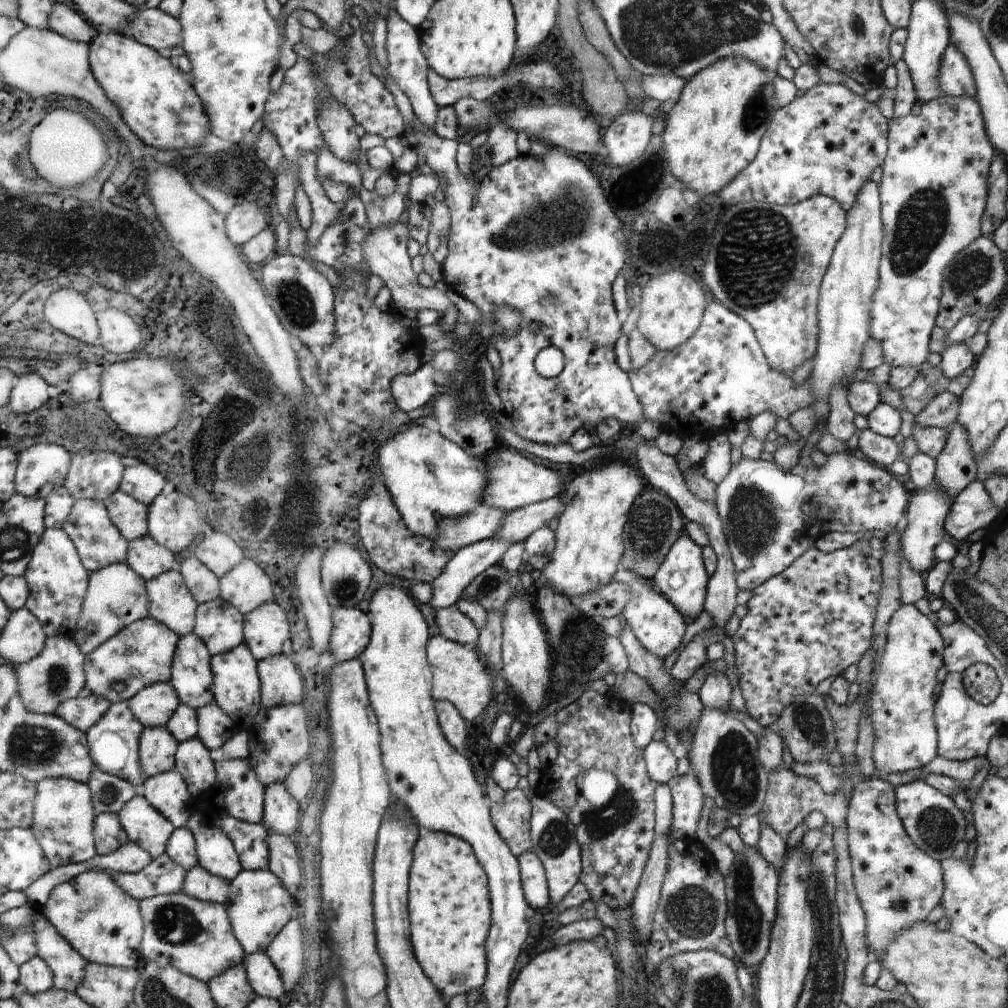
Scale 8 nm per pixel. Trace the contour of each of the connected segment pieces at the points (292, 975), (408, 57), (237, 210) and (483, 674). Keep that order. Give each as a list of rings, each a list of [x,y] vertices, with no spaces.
[[[297,919],[291,922],[271,942],[270,948],[265,950],[271,961],[281,974],[284,994],[290,992],[296,986],[296,980],[300,980],[304,966],[303,929]]]
[[[395,10],[386,18],[386,21],[388,27],[386,40],[389,62],[388,72],[398,83],[398,86],[407,94],[414,114],[419,121],[427,129],[434,132],[433,128],[437,126],[436,120],[438,119],[440,108],[435,103],[427,83],[427,74],[430,68],[427,65],[425,56],[421,53],[417,32],[413,26],[402,20],[402,17]]]
[[[255,198],[239,200],[225,218],[226,234],[238,248],[267,226],[270,219],[260,211]]]
[[[435,635],[428,641],[427,655],[428,662],[435,666],[434,695],[437,702],[451,702],[459,707],[460,714],[465,719],[476,718],[492,698],[492,676],[476,649],[470,646],[466,648],[466,645],[456,644],[442,635]]]

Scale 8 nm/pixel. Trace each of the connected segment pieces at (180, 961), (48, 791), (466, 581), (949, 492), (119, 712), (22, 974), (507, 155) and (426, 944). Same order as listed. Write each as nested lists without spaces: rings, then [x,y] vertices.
[[[184,892],[172,893],[171,895],[156,895],[155,897],[149,898],[142,902],[143,911],[143,922],[146,928],[143,930],[143,940],[142,940],[142,959],[145,963],[156,963],[160,966],[166,964],[174,964],[178,967],[184,974],[190,975],[194,978],[200,979],[202,982],[207,984],[211,978],[220,976],[223,972],[231,969],[233,966],[240,965],[242,963],[242,958],[244,958],[244,950],[240,943],[236,940],[234,933],[231,931],[230,919],[228,918],[226,907],[220,903],[213,903],[210,901],[203,901],[192,895],[187,895]]]
[[[68,777],[44,779],[36,783],[38,796],[35,798],[34,824],[31,826],[33,834],[43,847],[45,857],[51,863],[51,868],[58,868],[66,864],[86,862],[96,854],[94,828],[98,813],[95,810],[94,795],[86,783],[78,782]]]
[[[486,539],[464,548],[456,550],[454,556],[448,561],[448,564],[441,572],[441,576],[432,580],[429,584],[432,587],[432,598],[430,606],[435,609],[445,609],[449,606],[456,605],[459,598],[463,595],[464,589],[487,568],[498,565],[501,562],[502,555],[509,547],[509,542],[500,539]]]
[[[963,426],[950,427],[946,446],[935,458],[935,481],[940,491],[950,499],[956,498],[965,486],[978,479],[967,431]]]
[[[127,701],[111,703],[105,716],[94,727],[85,732],[96,770],[110,773],[127,780],[129,783],[142,786],[146,780],[139,754],[139,742],[142,738],[143,727],[139,719],[135,717],[131,707],[128,706]]]
[[[39,956],[32,957],[19,969],[19,986],[24,993],[40,994],[54,986],[51,967]]]
[[[498,121],[490,127],[486,144],[490,146],[491,167],[497,167],[519,154],[517,149],[517,132],[508,121]]]
[[[422,831],[420,834],[420,846],[414,848],[414,862],[412,864],[412,942],[416,942],[416,958],[421,964],[422,970],[436,988],[442,992],[443,996],[448,1000],[456,995],[467,995],[474,989],[482,990],[487,978],[488,958],[486,951],[486,940],[492,925],[492,906],[490,887],[487,882],[487,873],[483,869],[482,863],[475,854],[475,849],[471,843],[464,839],[458,838],[456,835],[446,834],[440,831]]]

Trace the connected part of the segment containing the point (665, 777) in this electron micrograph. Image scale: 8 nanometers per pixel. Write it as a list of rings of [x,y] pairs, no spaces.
[[[652,741],[644,749],[648,774],[660,785],[670,785],[676,774],[677,758],[665,742]]]

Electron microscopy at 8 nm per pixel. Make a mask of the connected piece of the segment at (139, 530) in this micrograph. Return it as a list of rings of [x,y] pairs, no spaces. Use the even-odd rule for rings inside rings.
[[[124,490],[115,493],[105,503],[110,512],[111,521],[128,542],[148,536],[150,533],[150,528],[147,526],[150,517],[149,506],[132,498],[132,495],[125,493]]]

